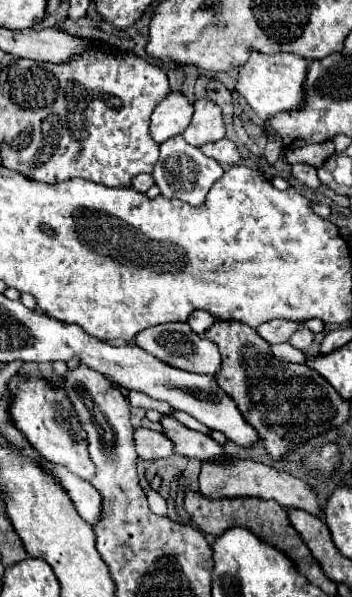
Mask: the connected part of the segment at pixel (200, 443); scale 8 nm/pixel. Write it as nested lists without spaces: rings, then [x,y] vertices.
[[[161,416],[161,426],[165,430],[165,436],[175,442],[175,452],[181,456],[191,456],[197,460],[211,460],[215,456],[217,458],[225,456],[223,446],[217,444],[211,436],[185,428],[173,416]]]

